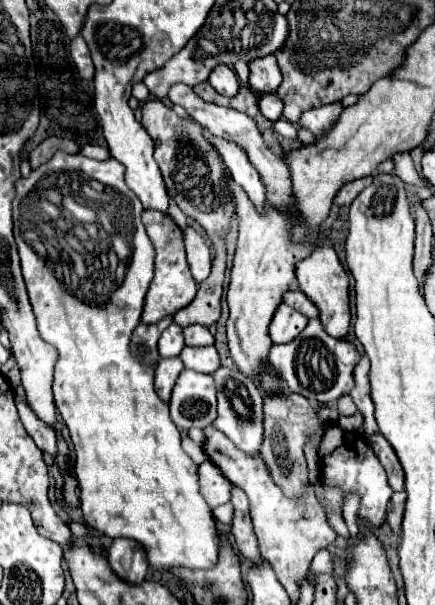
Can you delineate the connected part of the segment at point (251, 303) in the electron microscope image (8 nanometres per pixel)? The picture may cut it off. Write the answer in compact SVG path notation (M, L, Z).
M232 179L228 181L230 191L234 195L236 203L236 215L240 221L240 235L238 235L238 249L234 255L232 275L230 275L230 287L228 287L228 305L230 305L230 317L228 317L228 347L230 357L238 365L238 369L254 381L258 389L262 389L266 395L284 393L286 385L278 371L270 365L268 351L272 347L272 339L268 335L268 325L272 321L272 315L276 313L276 307L282 301L284 291L290 289L290 285L296 279L296 263L302 261L306 255L312 253L314 243L290 243L288 229L290 223L286 217L278 211L274 211L270 205L268 217L260 217L252 205L252 201L246 197L244 189L236 185Z

